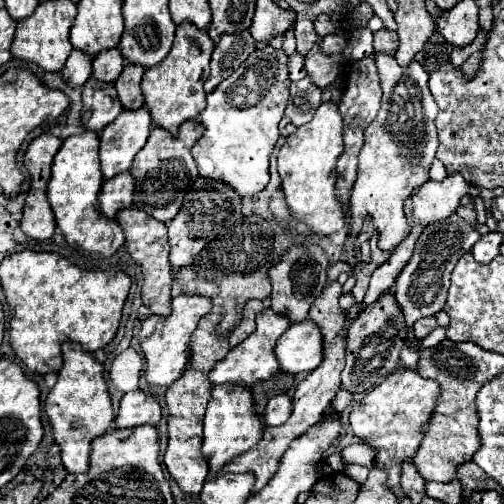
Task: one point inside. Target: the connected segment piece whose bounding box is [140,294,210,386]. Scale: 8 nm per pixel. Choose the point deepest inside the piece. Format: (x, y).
(164, 341)

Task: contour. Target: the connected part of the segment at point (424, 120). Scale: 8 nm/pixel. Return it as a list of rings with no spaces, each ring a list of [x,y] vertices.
[[[376,52],[376,68],[384,96],[378,116],[364,130],[364,146],[358,156],[358,176],[350,198],[352,224],[344,244],[350,266],[354,266],[354,238],[366,216],[374,218],[374,228],[380,232],[378,246],[382,250],[394,250],[406,238],[410,224],[402,210],[404,200],[428,180],[428,170],[438,148],[434,126],[438,106],[428,90],[428,72],[418,62],[402,68],[394,56],[382,52]]]

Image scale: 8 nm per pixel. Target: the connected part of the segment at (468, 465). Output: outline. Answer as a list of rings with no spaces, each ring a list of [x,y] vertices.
[[[464,462],[456,468],[456,478],[462,484],[462,494],[470,494],[474,490],[496,490],[502,494],[502,488],[496,480],[490,480],[474,462]]]

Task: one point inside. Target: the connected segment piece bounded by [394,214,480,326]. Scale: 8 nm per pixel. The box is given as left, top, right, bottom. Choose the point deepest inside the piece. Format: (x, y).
(421, 288)

